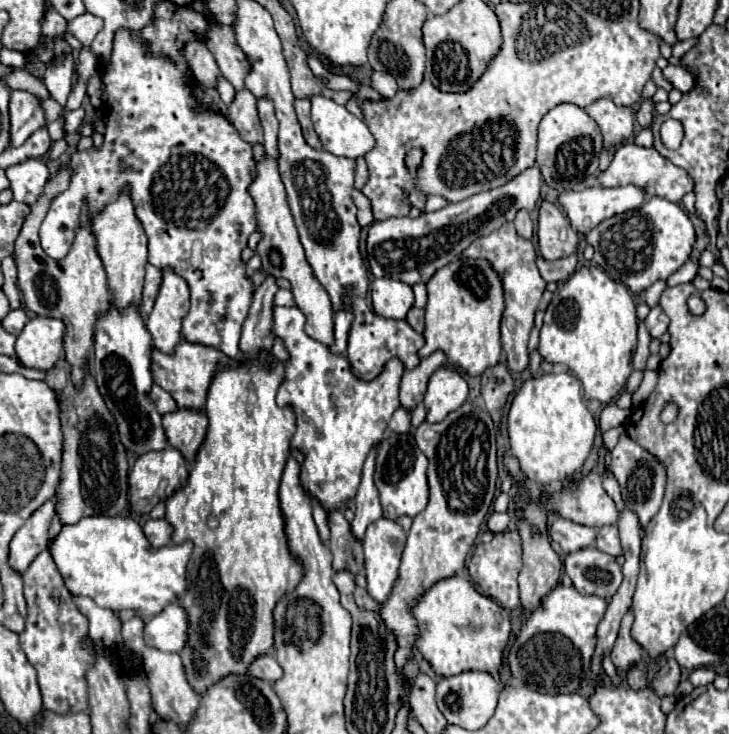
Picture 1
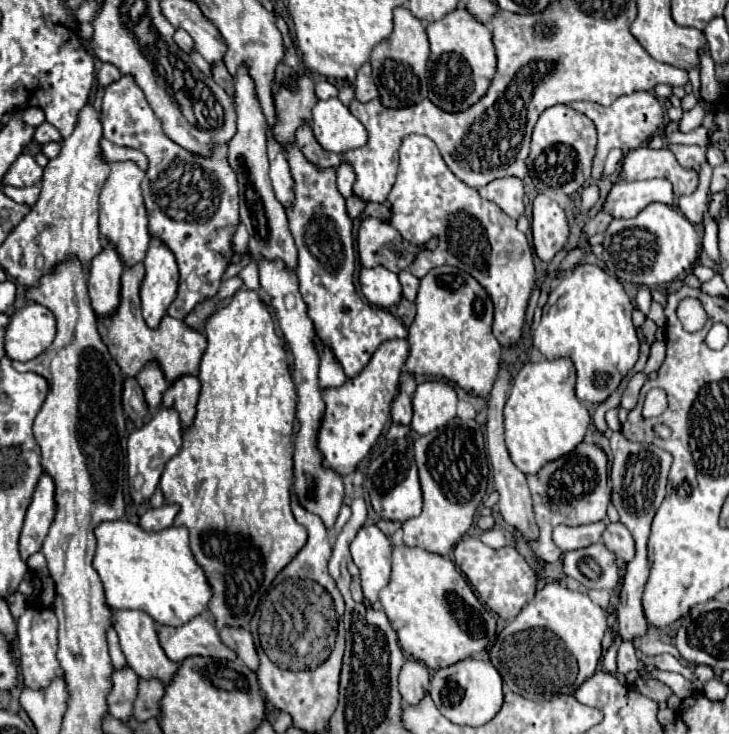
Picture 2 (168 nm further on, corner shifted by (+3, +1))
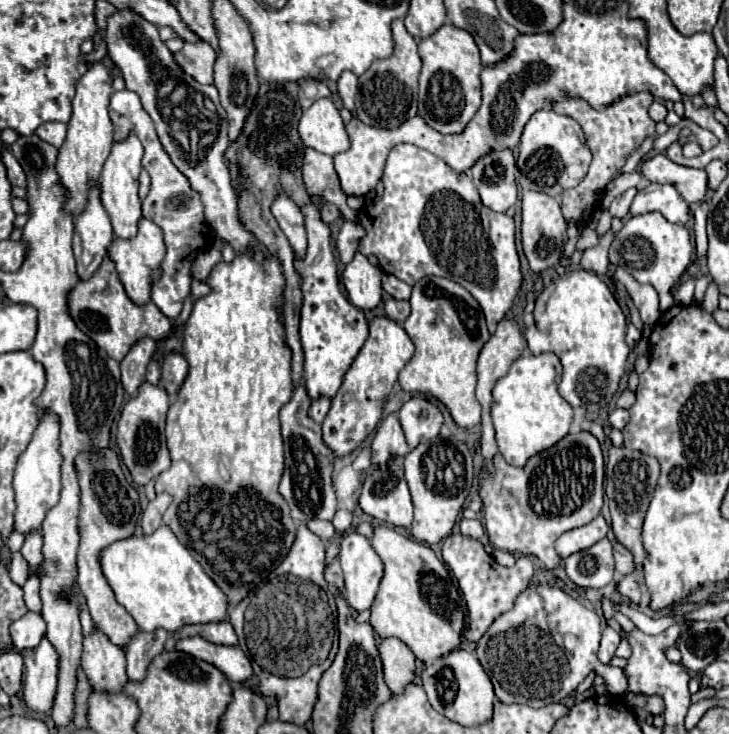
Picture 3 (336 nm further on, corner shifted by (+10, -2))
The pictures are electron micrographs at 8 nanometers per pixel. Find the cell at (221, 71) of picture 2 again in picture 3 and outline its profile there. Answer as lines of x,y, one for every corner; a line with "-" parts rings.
184,42
184,48
180,54
174,54
176,62
184,68
186,74
190,74
200,84
214,84
214,60
216,52
210,44
198,42
188,44

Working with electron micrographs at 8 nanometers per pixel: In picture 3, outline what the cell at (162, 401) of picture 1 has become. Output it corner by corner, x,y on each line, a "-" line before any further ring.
144,338
120,362
122,386
128,392
128,396
134,396
134,392
138,392
138,384
146,380
146,368
154,358
156,350
158,350
158,344
152,338

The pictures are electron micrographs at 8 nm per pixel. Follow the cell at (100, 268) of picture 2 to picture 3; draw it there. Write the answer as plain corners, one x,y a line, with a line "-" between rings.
90,182
86,210
78,218
74,218
72,248
80,280
90,280
90,276
98,270
98,264
108,258
106,248
110,248
110,240
114,240
114,232
110,226
110,218
100,204
98,182

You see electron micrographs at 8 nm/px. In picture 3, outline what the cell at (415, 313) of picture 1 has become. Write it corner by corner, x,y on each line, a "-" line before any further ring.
388,298
384,302
384,306
386,306
386,316
390,316
392,320
398,320
398,324
402,324
408,318
408,314
410,314
410,304
402,302
402,300

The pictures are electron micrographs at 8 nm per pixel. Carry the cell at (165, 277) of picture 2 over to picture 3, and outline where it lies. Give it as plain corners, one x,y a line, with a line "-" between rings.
142,218
138,224
138,234
130,240
122,240
122,238
114,238
112,246
110,246
110,258
116,262
116,270
120,274
120,280
126,288
126,294
130,296
130,300
138,306
150,302
150,284
154,284
154,280
158,280
158,264
162,264
166,256
166,246
164,246
164,236
162,230

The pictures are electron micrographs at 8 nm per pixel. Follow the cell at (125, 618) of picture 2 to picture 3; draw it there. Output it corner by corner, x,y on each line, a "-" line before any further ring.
90,450
78,454
76,470
82,488
82,508
80,508
80,550
78,550
78,586
86,598
92,620
96,626
118,644
118,648
126,650
126,640
140,632
136,620
116,602
112,588
108,586
102,570
100,570
100,552
116,540
128,538
136,530
136,522
140,522
140,500
138,492
132,484
126,482
124,472
120,468
120,460
112,450

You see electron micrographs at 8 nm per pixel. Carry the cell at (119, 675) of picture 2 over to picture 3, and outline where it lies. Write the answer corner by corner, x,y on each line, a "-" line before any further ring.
100,630
84,638
82,670
98,692
124,692
128,684
124,650
114,646

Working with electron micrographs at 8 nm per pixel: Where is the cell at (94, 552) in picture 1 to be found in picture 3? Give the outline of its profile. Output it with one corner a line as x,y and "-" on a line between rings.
160,526
150,536
134,534
106,546
100,552
100,566
116,602
132,614
144,632
164,628
174,634
186,624
220,622
226,618
226,596
166,526

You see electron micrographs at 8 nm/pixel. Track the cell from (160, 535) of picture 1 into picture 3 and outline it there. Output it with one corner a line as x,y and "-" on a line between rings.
158,494
152,502
146,504
146,508
142,512
142,520
140,520
144,534
152,534
162,524
162,516
164,516
166,508
170,506
170,500
172,500
170,494

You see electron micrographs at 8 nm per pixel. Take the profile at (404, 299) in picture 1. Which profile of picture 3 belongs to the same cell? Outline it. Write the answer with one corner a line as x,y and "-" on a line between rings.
360,252
354,256
354,260
350,264
346,264
344,274
342,274
342,282
348,292
350,302
354,306
358,306
360,310
372,310
382,302
382,270
378,266
370,264
368,258
362,256

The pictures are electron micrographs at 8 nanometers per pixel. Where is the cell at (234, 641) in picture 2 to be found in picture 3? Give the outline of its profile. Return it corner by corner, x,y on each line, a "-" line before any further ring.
222,620
222,624
190,624
190,626
184,626
182,630
176,632
176,638
194,636
194,634
200,634
204,640
214,642
214,644
224,644
224,646
236,646
238,644
236,632
234,632
232,624
226,620

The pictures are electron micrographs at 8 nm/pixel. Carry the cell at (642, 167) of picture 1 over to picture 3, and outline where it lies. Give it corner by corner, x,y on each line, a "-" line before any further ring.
656,154
640,162
640,174
658,184
672,184
680,196
692,204
706,198
706,172
674,164
666,154

